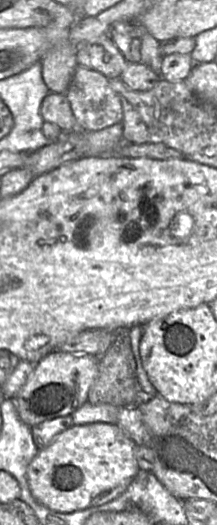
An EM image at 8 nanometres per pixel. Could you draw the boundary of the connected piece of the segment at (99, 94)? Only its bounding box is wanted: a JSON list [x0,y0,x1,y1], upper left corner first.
[66,64,122,131]

